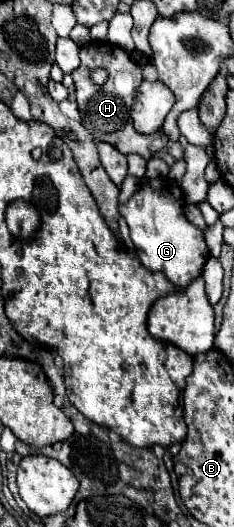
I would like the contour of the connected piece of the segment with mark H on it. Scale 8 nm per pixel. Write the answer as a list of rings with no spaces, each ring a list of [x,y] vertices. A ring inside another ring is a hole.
[[[86,44],[80,48],[80,60],[82,60],[80,68],[72,74],[74,86],[76,86],[78,110],[80,110],[84,128],[96,138],[96,142],[108,142],[114,148],[118,148],[122,154],[140,154],[146,160],[152,158],[162,148],[166,148],[168,136],[162,130],[144,136],[144,134],[138,134],[132,126],[130,106],[142,82],[142,72],[140,72],[140,66],[136,66],[130,60],[128,52],[112,44]],[[98,66],[110,72],[110,80],[102,88],[96,88],[96,84],[90,84],[90,70]]]

